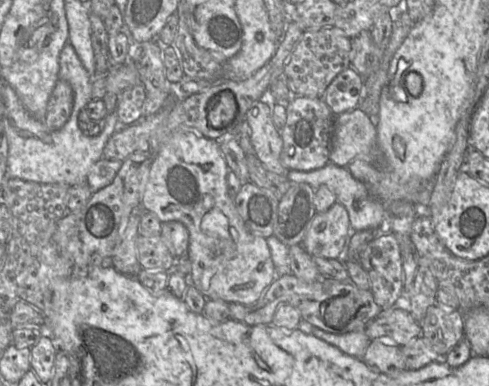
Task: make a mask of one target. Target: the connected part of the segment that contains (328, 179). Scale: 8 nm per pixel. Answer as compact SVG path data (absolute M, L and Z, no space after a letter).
M328 163L324 167L312 171L291 170L288 172L287 177L292 183L306 183L315 190L321 185L327 186L335 193L336 203L342 204L347 210L352 230L360 231L378 228L388 216L386 206L371 194L364 183L355 179L346 167Z

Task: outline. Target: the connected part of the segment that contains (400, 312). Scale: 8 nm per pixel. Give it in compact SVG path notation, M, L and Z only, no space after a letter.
M392 307L368 322L364 331L370 340L389 337L401 347L421 336L421 325L409 311Z

